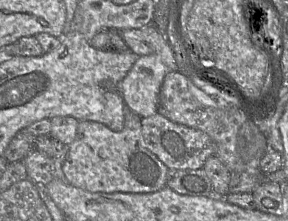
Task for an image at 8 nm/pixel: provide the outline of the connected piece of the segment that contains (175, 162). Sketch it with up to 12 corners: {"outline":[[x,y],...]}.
{"outline":[[158,112],[142,118],[145,147],[169,170],[215,155],[206,133]]}

